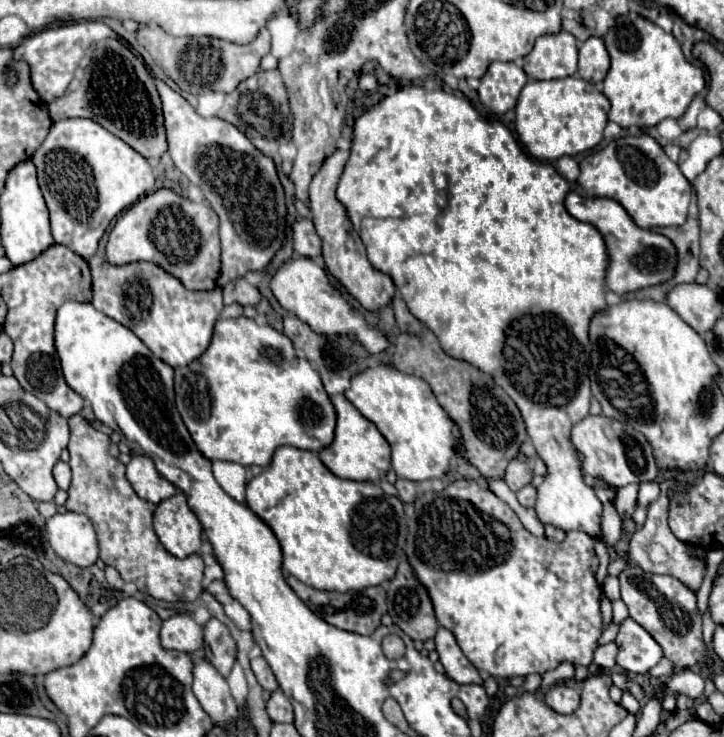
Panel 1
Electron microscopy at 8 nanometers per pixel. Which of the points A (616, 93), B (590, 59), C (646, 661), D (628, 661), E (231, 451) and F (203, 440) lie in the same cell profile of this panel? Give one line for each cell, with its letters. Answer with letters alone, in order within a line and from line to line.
A
B
C D
E F

